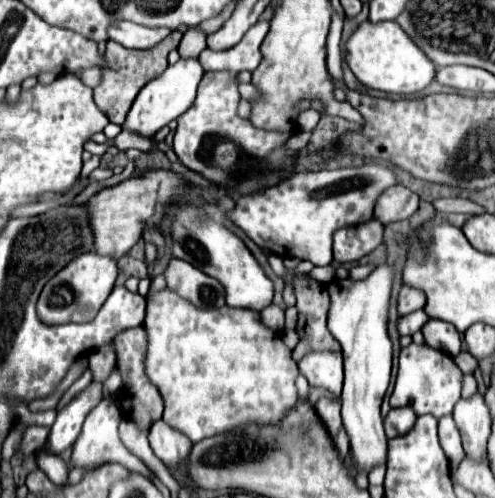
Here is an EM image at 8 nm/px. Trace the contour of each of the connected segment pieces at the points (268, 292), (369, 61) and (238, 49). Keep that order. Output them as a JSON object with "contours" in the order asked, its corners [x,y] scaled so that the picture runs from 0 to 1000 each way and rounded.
{"contours":[[[[370,412],[358,420],[358,440],[349,448],[349,512],[358,520],[382,524],[422,556],[438,560],[455,580],[455,604],[463,616],[499,616],[527,624],[547,612],[552,600],[552,566],[523,536],[519,520],[491,492],[491,484],[471,472],[451,452],[426,444],[406,420]]],[[[798,42],[725,46],[697,86],[697,127],[733,171],[778,187],[826,191],[879,163],[879,131],[863,122],[859,106],[834,90],[834,82],[814,66],[814,58],[806,58]]],[[[519,42],[511,58],[495,66],[495,74],[467,94],[463,102],[426,102],[414,98],[402,110],[402,127],[414,143],[511,143],[527,122],[527,86],[543,66],[543,42]]]]}

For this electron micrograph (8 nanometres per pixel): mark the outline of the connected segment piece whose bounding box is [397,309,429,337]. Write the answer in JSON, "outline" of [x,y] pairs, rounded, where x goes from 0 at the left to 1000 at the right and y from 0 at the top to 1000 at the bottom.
{"outline":[[[846,620],[846,624],[838,624],[838,629],[826,629],[826,633],[810,637],[810,641],[802,645],[806,677],[814,677],[814,673],[834,673],[838,665],[846,665],[846,661],[859,653],[863,641],[867,641],[867,637],[855,629],[855,620]]]}

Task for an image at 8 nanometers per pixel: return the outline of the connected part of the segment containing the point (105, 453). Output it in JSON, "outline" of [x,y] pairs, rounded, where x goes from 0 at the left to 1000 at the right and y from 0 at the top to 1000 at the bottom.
{"outline":[[[208,801],[172,841],[168,861],[156,878],[156,886],[147,890],[147,910],[143,910],[143,930],[147,938],[168,938],[168,942],[184,942],[208,930],[244,930],[257,942],[273,946],[273,950],[289,950],[297,962],[309,962],[309,946],[281,922],[273,918],[240,882],[240,857],[244,849],[244,825],[236,821],[236,813],[224,801]]]}

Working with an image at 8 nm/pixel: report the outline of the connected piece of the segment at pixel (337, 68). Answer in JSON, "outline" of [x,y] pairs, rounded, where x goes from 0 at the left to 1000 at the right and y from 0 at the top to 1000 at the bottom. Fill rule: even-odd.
{"outline":[[[681,22],[669,34],[669,62],[661,74],[661,139],[669,155],[685,167],[693,167],[693,118],[689,118],[689,58],[693,58],[693,30]]]}

